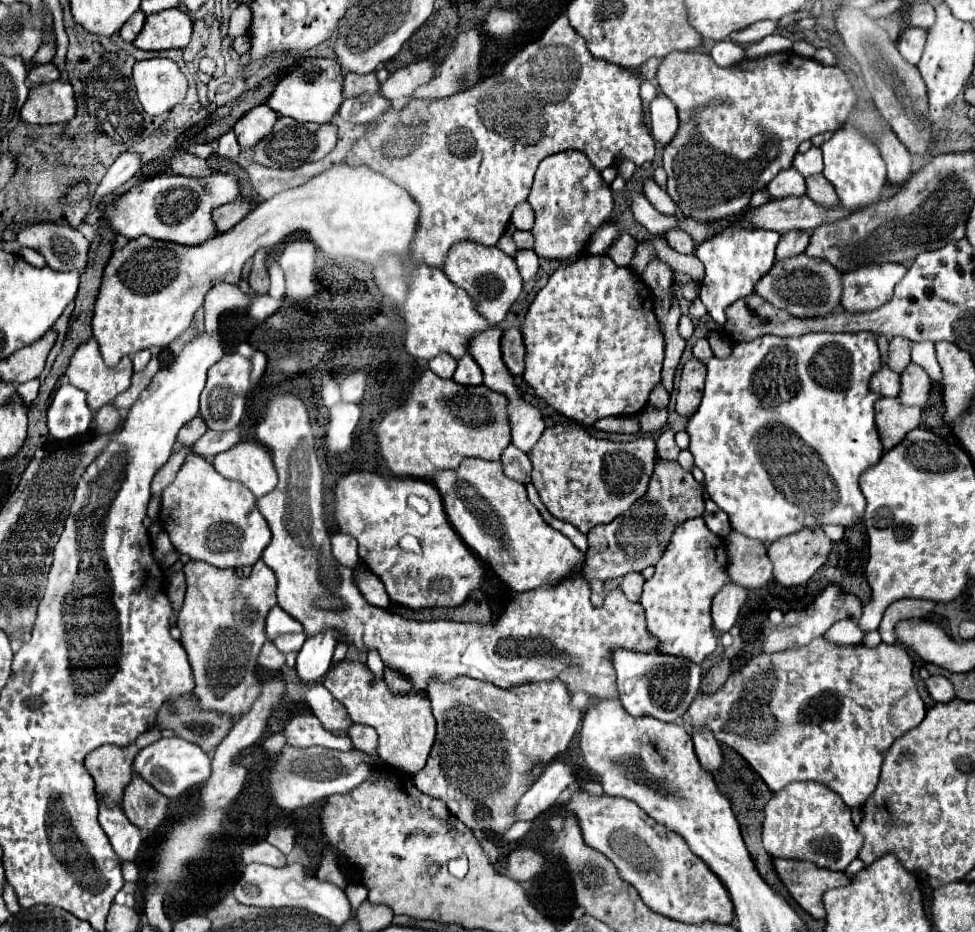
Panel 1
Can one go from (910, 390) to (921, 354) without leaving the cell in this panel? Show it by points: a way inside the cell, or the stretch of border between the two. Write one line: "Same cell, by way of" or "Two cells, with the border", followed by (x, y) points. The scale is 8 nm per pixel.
Two cells, with the border (912, 361), (915, 364), (921, 366), (922, 369), (925, 369), (925, 372), (929, 375), (929, 378), (931, 378), (932, 381)

